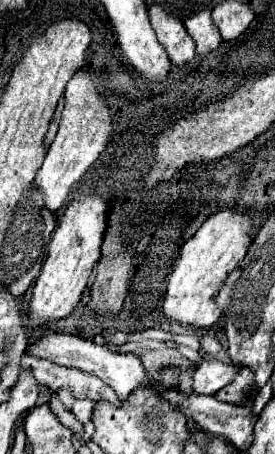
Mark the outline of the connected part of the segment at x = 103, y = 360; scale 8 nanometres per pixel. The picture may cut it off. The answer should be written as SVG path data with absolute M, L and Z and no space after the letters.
M47 334L43 340L35 342L33 346L27 348L29 354L39 356L39 358L47 358L59 366L67 366L67 368L79 368L83 372L91 372L95 376L99 376L107 386L111 386L117 396L121 400L127 400L139 386L157 386L157 382L151 380L151 376L147 374L147 370L143 368L141 360L133 354L119 354L113 352L105 346L99 346L91 340L83 340L77 336L69 336L69 334Z

